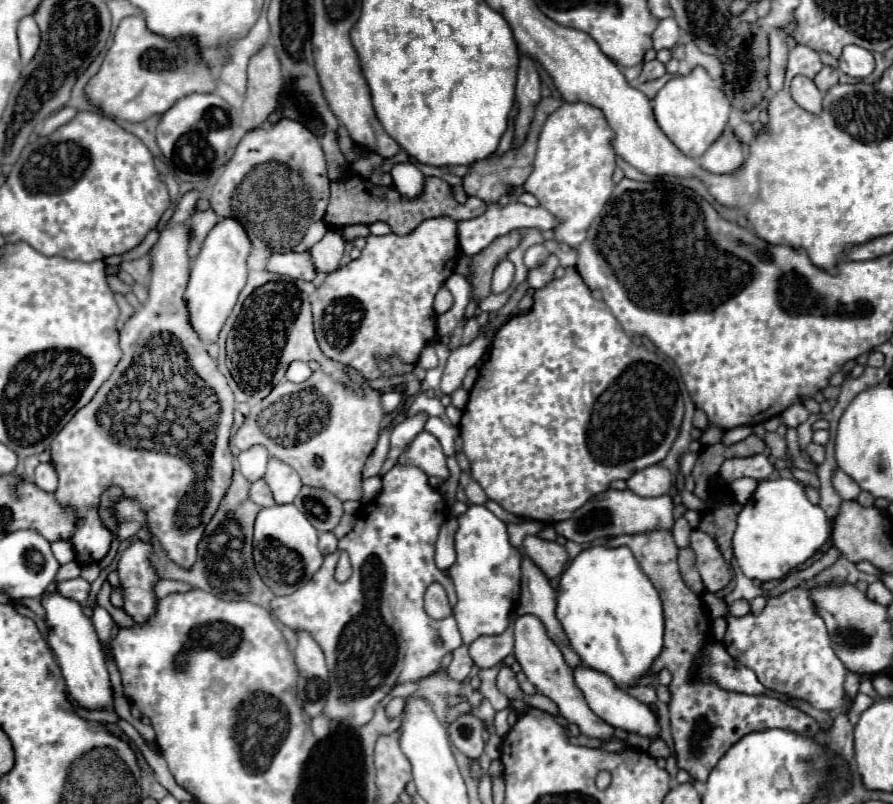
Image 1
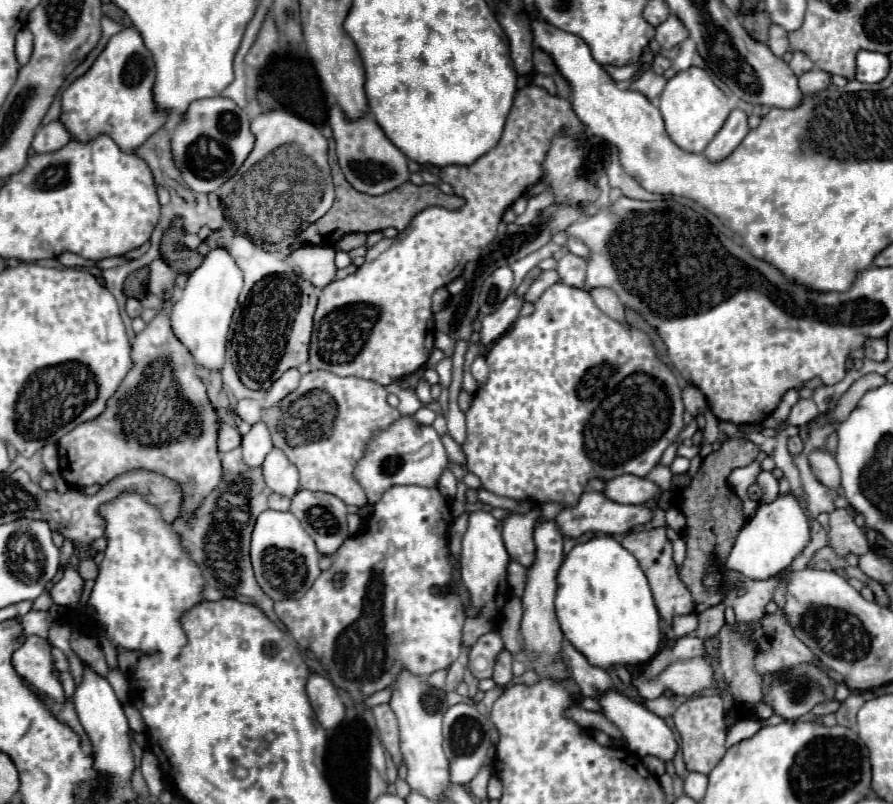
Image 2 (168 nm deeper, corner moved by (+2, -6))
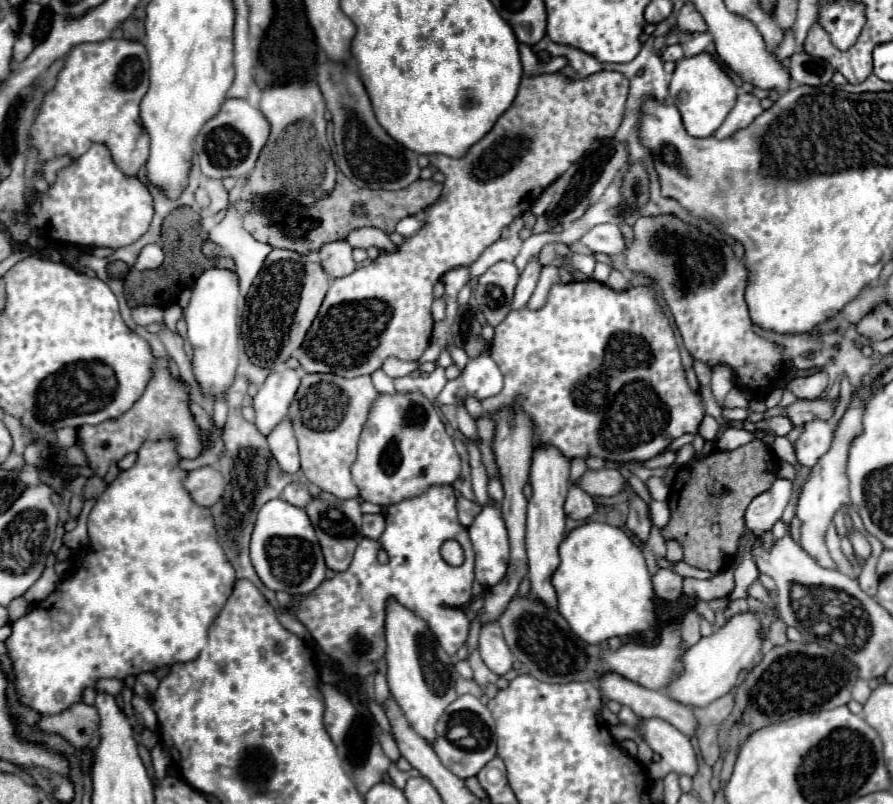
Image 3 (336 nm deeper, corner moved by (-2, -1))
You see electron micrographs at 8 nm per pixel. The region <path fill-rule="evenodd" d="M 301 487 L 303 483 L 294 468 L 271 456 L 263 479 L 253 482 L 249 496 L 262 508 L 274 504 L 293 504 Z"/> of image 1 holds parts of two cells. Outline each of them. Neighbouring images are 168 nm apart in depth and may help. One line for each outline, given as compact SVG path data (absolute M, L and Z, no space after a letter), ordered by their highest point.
M276 456L268 459L263 480L270 487L275 504L293 504L300 488L303 487L300 475L294 468L280 461Z
M263 479L253 482L249 496L250 500L261 505L262 508L274 506L275 504L273 493L271 493L270 487L268 487L268 484Z

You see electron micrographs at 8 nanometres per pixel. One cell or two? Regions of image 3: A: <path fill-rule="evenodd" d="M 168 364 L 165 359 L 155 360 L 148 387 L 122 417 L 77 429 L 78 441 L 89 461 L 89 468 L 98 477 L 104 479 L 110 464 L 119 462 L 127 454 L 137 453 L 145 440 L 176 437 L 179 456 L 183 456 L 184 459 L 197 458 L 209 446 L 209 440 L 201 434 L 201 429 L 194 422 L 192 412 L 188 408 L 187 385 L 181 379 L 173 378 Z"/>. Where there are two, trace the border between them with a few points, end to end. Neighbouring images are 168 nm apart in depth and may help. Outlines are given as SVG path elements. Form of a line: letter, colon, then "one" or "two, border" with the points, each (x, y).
A: one

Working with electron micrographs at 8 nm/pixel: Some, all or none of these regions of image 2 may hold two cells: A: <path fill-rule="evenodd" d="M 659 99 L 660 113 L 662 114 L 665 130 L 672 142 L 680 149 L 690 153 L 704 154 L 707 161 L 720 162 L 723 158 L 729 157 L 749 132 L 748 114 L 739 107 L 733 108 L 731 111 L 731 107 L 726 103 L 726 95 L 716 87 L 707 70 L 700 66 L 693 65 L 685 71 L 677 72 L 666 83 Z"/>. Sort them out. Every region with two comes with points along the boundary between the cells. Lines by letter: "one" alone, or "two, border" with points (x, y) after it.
A: two, border (731, 111), (703, 149), (703, 153)

